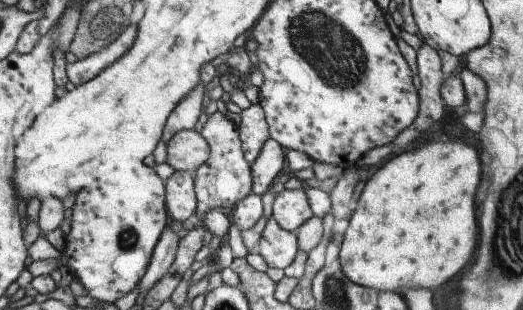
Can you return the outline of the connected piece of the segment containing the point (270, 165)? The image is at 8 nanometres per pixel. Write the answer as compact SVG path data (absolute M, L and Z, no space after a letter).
M269 137L264 142L256 161L251 163L252 193L263 196L271 189L284 165L284 153L284 148L274 139Z

